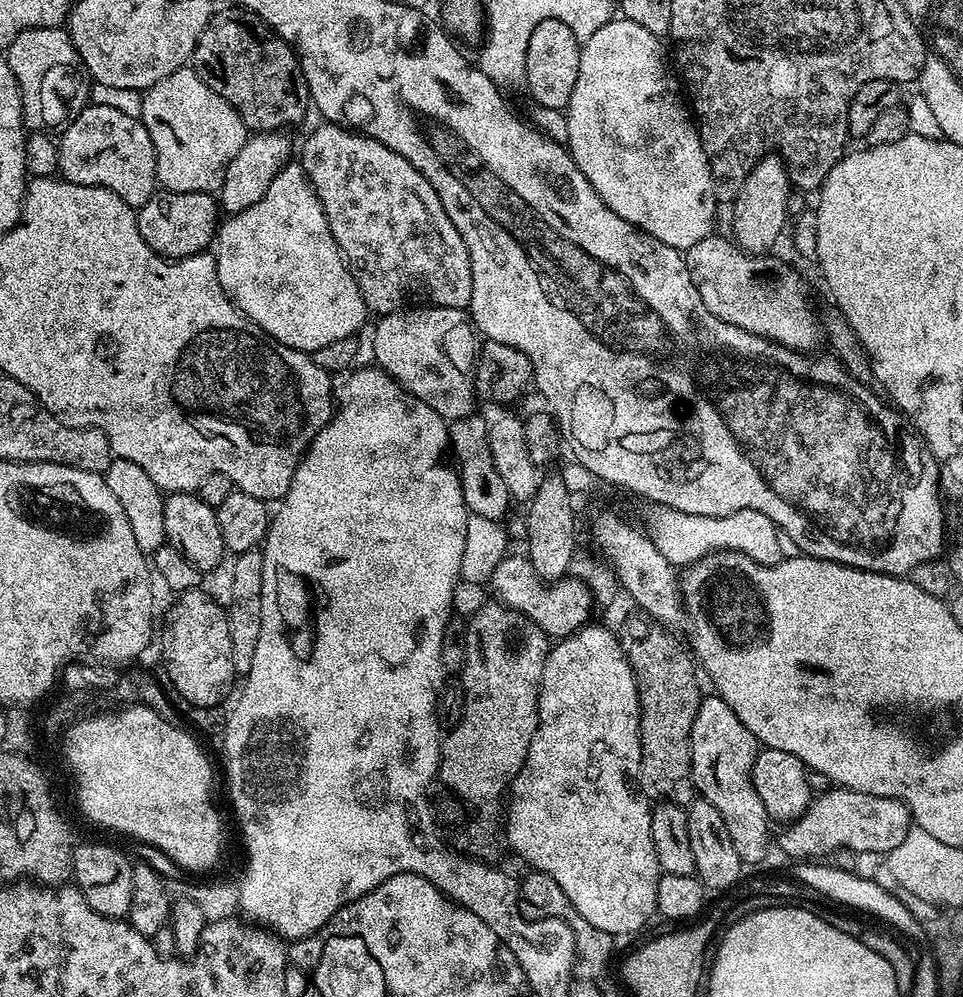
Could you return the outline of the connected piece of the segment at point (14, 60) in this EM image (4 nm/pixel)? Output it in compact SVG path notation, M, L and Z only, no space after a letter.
M28 28L18 38L14 38L12 45L6 49L8 65L18 82L18 90L22 98L24 122L32 130L63 129L74 117L88 107L90 103L90 77L80 61L80 56L72 45L67 31L58 28Z

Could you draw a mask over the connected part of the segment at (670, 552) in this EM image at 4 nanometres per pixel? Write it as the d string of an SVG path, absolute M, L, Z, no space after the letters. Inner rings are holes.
M652 504L649 509L647 535L651 536L654 546L658 546L658 554L673 566L687 566L721 550L741 552L759 564L777 564L782 558L781 533L776 524L770 522L766 514L758 514L758 510L738 510L725 516L699 516L682 514L661 504Z

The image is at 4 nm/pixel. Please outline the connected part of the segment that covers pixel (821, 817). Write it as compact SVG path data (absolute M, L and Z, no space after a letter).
M839 786L829 787L829 792L824 792L815 797L808 809L791 821L780 832L780 848L788 856L794 858L828 858L826 856L839 853L841 850L851 852L883 852L885 854L901 845L906 838L908 829L913 826L910 810L900 800L894 798L882 798L874 794L862 794L849 788Z

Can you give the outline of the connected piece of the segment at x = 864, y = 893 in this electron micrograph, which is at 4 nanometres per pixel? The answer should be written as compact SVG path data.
M804 860L795 864L798 865L793 868L791 877L803 887L806 885L824 898L827 897L838 904L874 916L888 924L889 926L886 926L889 929L894 928L893 931L904 933L908 939L914 942L925 940L926 932L928 932L927 927L918 922L910 913L910 910L907 910L906 906L903 906L898 898L894 898L882 886L877 886L874 882L869 882L864 878L858 878L851 869L844 869L836 864L828 866L826 865L828 863L816 860Z

